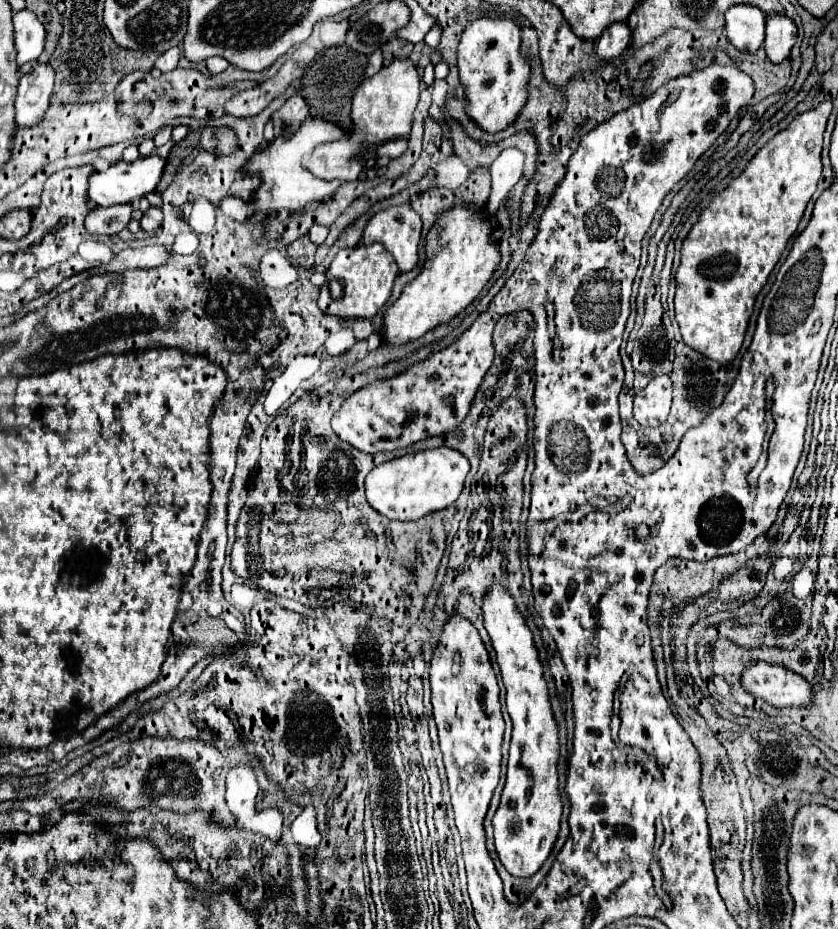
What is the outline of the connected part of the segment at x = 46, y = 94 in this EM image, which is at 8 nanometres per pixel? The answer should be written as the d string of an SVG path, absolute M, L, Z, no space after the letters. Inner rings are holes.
M34 66L32 72L24 74L18 84L16 94L16 124L30 126L36 124L50 104L54 90L54 70L52 66Z

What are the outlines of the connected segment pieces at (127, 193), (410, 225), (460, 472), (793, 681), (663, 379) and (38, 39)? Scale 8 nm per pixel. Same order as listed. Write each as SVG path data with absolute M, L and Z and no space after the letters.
M152 154L146 158L138 158L134 162L118 162L110 166L106 172L96 172L96 176L90 176L90 198L104 208L118 206L118 204L130 204L134 200L140 200L142 196L156 190L156 184L160 182L164 172L164 158Z
M392 206L374 214L364 230L364 244L384 244L394 256L400 272L410 272L418 262L422 222L420 216L408 206Z
M434 448L420 450L412 454L404 454L390 462L376 466L366 476L366 498L374 510L390 520L410 522L418 520L430 512L448 508L454 504L464 488L464 480L468 476L470 464L458 450L452 448Z
M754 662L746 666L740 674L740 684L744 692L776 708L806 708L812 704L814 696L814 688L806 678L770 662Z
M658 376L636 394L634 418L646 428L658 428L668 420L672 406L672 384L668 376Z
M30 10L14 12L14 46L18 52L18 66L38 60L44 52L44 26Z

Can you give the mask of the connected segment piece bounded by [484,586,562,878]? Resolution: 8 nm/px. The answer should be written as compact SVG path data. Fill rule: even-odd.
M494 586L490 590L490 600L484 600L484 626L492 638L492 646L496 650L500 674L506 686L506 708L512 718L512 742L510 742L510 758L508 758L508 772L506 772L506 786L500 798L498 812L492 820L494 826L494 844L500 862L512 876L530 878L534 872L540 870L544 860L548 858L554 840L560 830L560 816L562 816L562 802L558 796L558 776L556 776L556 762L558 762L558 728L552 718L552 708L548 702L548 690L542 678L542 664L538 662L538 652L532 640L532 632L528 630L522 614L518 612L514 600L504 590L504 586Z

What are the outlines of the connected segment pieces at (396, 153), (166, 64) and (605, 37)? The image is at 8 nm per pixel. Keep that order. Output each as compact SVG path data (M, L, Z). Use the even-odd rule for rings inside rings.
M402 138L402 140L390 140L390 142L386 142L386 144L382 144L382 146L378 148L378 156L380 156L380 158L388 156L390 160L396 160L396 158L400 158L406 150L408 150L408 142L406 142L404 138Z
M170 48L168 52L164 52L164 54L156 60L156 68L158 68L160 72L170 72L170 70L178 68L180 58L182 58L180 48Z
M626 22L622 24L612 24L610 28L606 28L606 32L602 32L602 36L598 38L596 42L596 56L602 60L602 62L608 62L608 60L614 60L618 58L630 44L630 38L632 38L632 32L628 28Z

